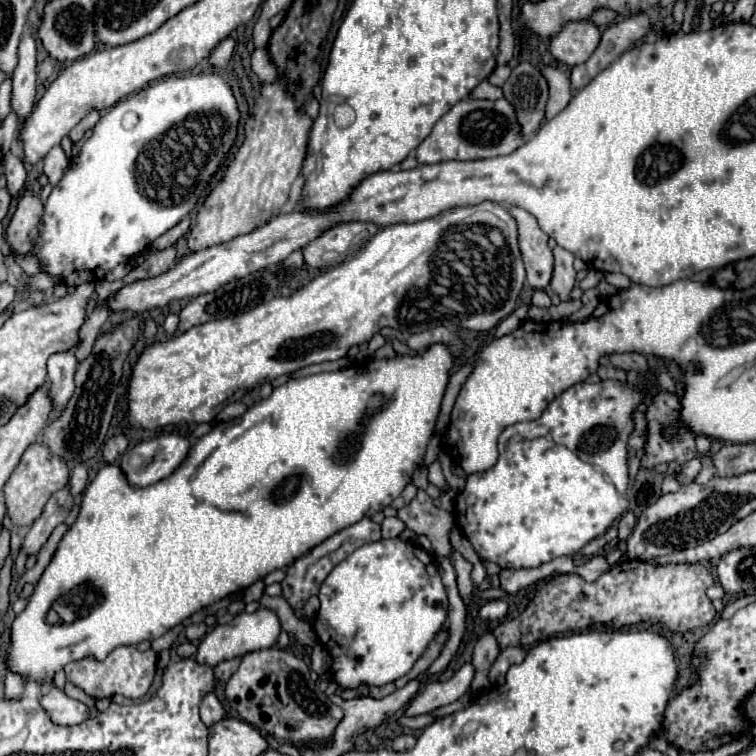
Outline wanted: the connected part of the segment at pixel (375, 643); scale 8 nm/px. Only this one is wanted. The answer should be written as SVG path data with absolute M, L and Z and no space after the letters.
M401 538L379 540L357 548L325 578L319 600L321 608L315 616L315 630L333 656L331 672L341 688L355 688L359 684L383 686L401 678L411 670L413 662L423 654L447 618L447 596L433 558L419 546L403 542Z

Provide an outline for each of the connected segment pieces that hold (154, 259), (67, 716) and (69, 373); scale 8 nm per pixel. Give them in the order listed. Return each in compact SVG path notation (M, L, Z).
M165 248L161 252L149 252L145 262L141 266L135 266L127 276L135 276L135 278L151 278L151 276L161 276L163 272L167 272L173 262L175 262L175 248Z
M51 688L43 696L41 704L51 714L51 720L55 724L63 724L63 726L81 724L91 716L89 708L83 702L69 698L63 690L57 690L57 688Z
M55 352L55 356L49 358L47 362L49 374L47 374L47 382L49 382L49 392L55 404L55 414L67 404L67 400L73 394L73 374L77 368L77 358L73 352Z

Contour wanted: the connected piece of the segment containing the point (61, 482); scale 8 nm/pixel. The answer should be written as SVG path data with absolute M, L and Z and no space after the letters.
M35 442L31 444L19 466L15 468L15 472L11 474L11 478L7 480L3 492L5 492L5 502L7 502L7 510L9 510L9 516L11 516L11 522L15 526L31 526L37 518L39 518L39 512L43 512L43 506L45 502L55 494L59 492L59 488L65 488L67 482L69 482L69 476L71 476L71 470L69 466L53 456L47 446Z

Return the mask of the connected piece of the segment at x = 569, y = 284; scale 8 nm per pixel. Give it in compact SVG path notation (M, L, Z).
M561 246L553 248L553 278L551 278L551 288L561 296L561 300L569 298L571 288L575 286L575 268L573 268L573 254L567 252Z

